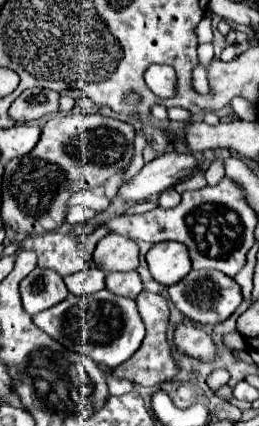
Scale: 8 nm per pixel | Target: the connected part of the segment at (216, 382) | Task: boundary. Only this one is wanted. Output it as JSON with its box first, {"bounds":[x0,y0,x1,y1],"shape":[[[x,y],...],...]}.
{"bounds":[207,369,228,392],"shape":[[[224,369],[215,370],[207,379],[207,384],[213,392],[218,392],[220,388],[228,382],[228,372]]]}

